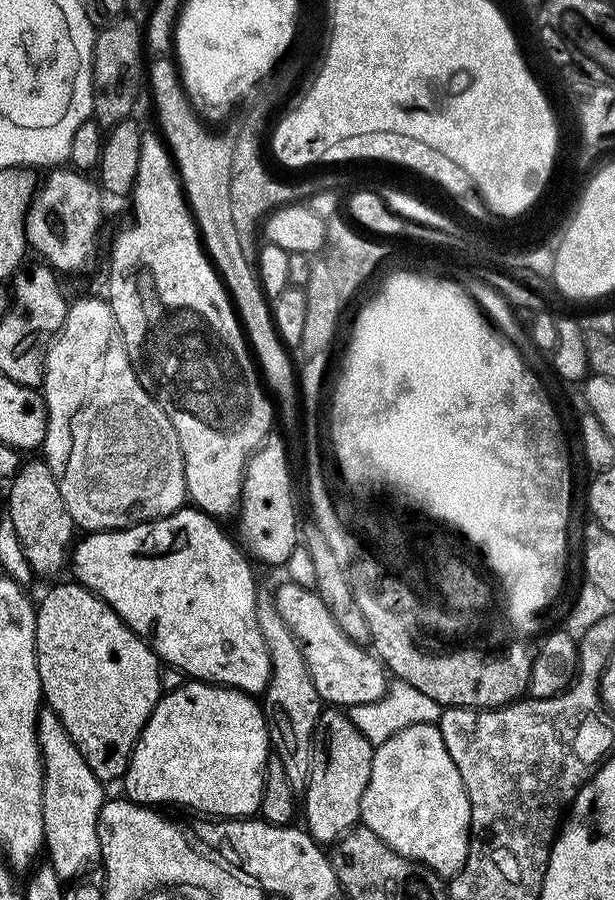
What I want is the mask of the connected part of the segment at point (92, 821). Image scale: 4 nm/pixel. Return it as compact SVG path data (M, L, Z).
M47 706L41 707L36 718L36 733L40 743L40 755L44 757L42 818L44 819L46 858L52 869L60 875L61 880L72 882L77 878L83 877L87 873L84 871L91 864L99 865L101 863L102 820L100 824L100 811L103 813L106 808L105 785L94 774L94 770L90 770L90 766L86 766L86 758L82 758L78 746L74 746L74 738L70 738L70 734L66 734L66 726L62 726L58 714L54 714L51 708Z

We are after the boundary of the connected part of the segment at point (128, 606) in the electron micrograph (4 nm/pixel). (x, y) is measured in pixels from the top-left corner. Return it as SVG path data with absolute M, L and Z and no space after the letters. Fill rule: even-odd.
M185 506L174 514L163 516L160 520L147 520L145 524L132 524L129 528L117 528L115 532L88 532L85 540L75 541L70 553L70 568L71 571L76 571L75 579L91 590L94 595L101 596L152 647L153 652L165 665L180 668L185 677L193 681L207 681L209 684L224 685L246 693L262 694L268 689L272 663L270 654L266 650L266 642L262 642L262 630L258 630L256 580L252 577L251 566L248 565L249 557L241 551L237 541L235 539L232 541L216 524L219 523L208 513L200 511L195 506Z

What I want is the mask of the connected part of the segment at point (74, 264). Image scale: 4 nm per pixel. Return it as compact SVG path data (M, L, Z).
M71 166L53 167L45 176L39 181L24 220L31 251L36 251L40 255L37 257L57 273L84 272L96 260L96 239L104 220L101 189L92 185L83 171Z

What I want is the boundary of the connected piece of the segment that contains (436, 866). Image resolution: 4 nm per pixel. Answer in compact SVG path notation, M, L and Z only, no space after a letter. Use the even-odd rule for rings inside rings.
M436 724L406 726L406 730L398 730L398 734L386 742L375 745L370 782L366 786L366 794L362 794L360 824L374 830L374 834L378 834L378 838L382 838L382 842L398 854L433 868L439 876L451 878L462 870L468 857L472 830L470 802L462 774L458 774L458 766L454 766L454 758L450 758L450 750L446 750L446 742L442 742L442 734Z

